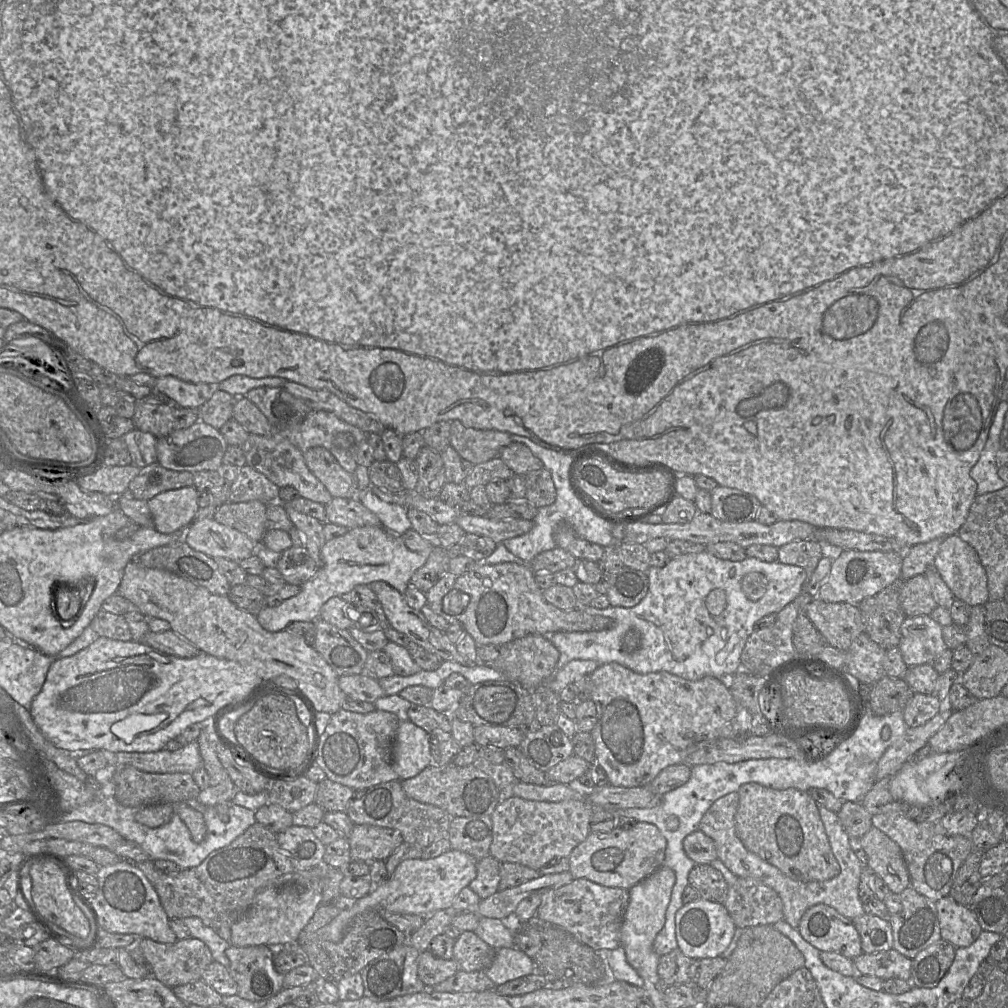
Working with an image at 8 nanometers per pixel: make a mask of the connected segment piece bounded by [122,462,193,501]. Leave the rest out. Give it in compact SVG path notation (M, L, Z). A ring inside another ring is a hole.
M154 462L140 468L122 495L148 501L164 491L187 486L193 486L192 472L170 470Z

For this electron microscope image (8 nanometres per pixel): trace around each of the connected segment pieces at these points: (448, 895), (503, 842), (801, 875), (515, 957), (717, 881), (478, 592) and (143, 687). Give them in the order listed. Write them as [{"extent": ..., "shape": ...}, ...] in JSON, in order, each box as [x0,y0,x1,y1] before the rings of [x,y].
[{"extent":[317,849,477,942],"shape":[[[451,849],[431,859],[407,859],[395,869],[393,875],[373,889],[366,896],[346,903],[340,913],[327,925],[317,931],[326,941],[340,942],[350,921],[365,911],[388,911],[399,914],[428,917],[439,910],[449,909],[458,893],[477,876],[477,862],[470,854]]]},{"extent":[490,795,594,871],"shape":[[[504,795],[490,816],[493,826],[490,855],[500,863],[518,863],[539,871],[542,866],[555,857],[569,857],[573,849],[588,837],[591,833],[590,820],[593,813],[594,807],[585,799],[541,802],[525,800],[512,795]]]},{"extent":[735,782,840,881],"shape":[[[750,782],[743,784],[738,793],[735,829],[748,850],[798,881],[825,881],[839,874],[840,866],[832,852],[818,804],[808,791],[779,790]]]},{"extent":[485,947,535,986],"shape":[[[510,947],[497,950],[492,964],[485,973],[497,986],[535,971],[535,964],[525,953],[516,947]]]},{"extent":[688,864,729,904],"shape":[[[696,864],[689,872],[688,882],[702,899],[724,904],[729,885],[723,874],[710,864]]]},{"extent":[451,562,614,645],"shape":[[[503,562],[498,564],[479,563],[470,570],[456,577],[454,590],[462,598],[451,604],[457,621],[463,626],[464,634],[470,634],[477,645],[507,644],[526,635],[547,635],[559,631],[601,631],[614,627],[614,620],[600,615],[591,615],[585,607],[562,610],[547,602],[535,582],[535,573],[529,564]]]},{"extent":[30,637,268,755],"shape":[[[99,637],[87,648],[78,653],[54,661],[47,673],[46,680],[41,691],[33,699],[30,714],[42,734],[55,746],[67,750],[74,755],[88,754],[99,749],[106,749],[113,752],[154,752],[164,749],[165,745],[180,735],[188,726],[194,723],[209,722],[214,719],[221,711],[242,704],[252,698],[255,694],[262,691],[268,684],[266,678],[259,678],[257,674],[244,665],[217,658],[205,653],[199,653],[192,658],[179,658],[165,654],[146,644],[136,641],[120,641],[107,637]]]}]

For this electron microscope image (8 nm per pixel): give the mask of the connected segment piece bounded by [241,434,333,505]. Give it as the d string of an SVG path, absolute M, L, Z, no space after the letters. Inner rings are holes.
M250 434L241 447L246 457L246 465L264 474L278 487L294 487L298 491L300 497L324 505L332 500L333 496L324 484L308 468L303 452L287 438L281 435Z

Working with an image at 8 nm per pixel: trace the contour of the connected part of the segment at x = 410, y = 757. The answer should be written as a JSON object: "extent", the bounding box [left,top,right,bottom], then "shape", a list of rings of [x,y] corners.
{"extent":[392,720,432,781],"shape":[[[409,720],[400,722],[392,748],[392,763],[400,781],[419,774],[432,763],[429,734]]]}

